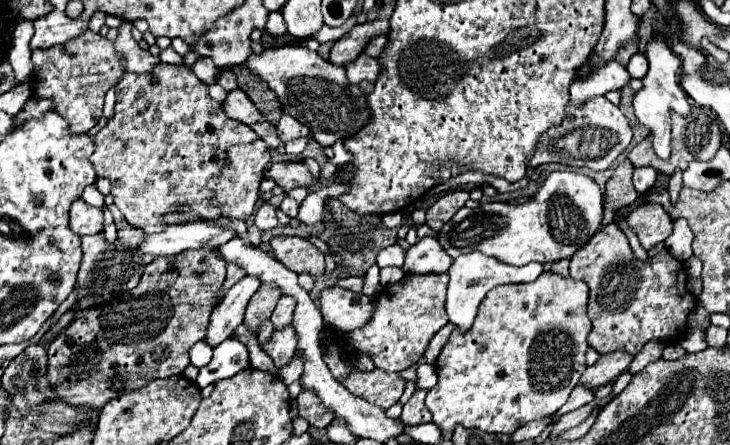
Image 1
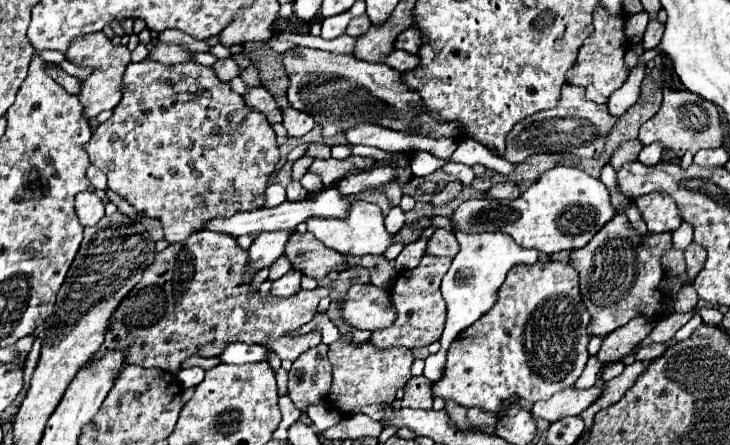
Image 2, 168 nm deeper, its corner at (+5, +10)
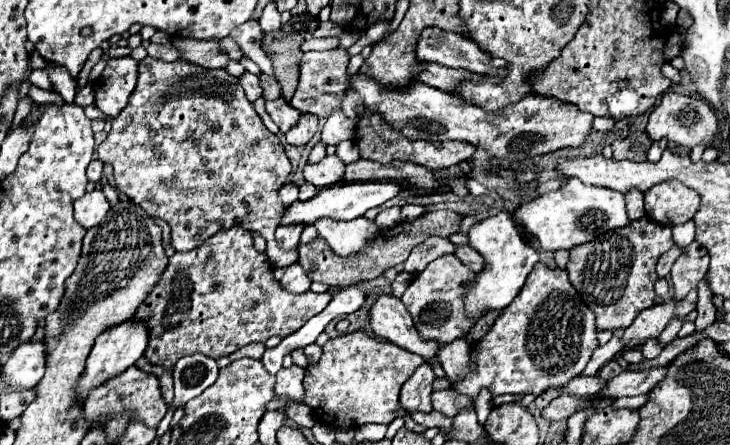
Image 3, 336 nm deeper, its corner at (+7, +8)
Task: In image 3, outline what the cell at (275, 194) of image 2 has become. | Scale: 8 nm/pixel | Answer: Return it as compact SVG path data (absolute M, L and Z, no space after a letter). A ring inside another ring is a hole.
M286 183L286 185L278 191L278 197L280 197L280 201L288 207L288 203L298 201L298 187L292 185L292 183Z

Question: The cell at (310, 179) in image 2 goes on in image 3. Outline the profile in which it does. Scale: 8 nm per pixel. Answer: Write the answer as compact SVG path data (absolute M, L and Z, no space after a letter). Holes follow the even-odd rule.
M328 155L320 163L304 167L304 179L318 189L340 183L342 175L344 175L344 163L336 155Z

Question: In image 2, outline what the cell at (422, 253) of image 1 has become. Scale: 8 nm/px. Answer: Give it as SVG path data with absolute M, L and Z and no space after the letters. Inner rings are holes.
M436 229L436 233L428 241L428 251L430 255L440 255L440 257L454 257L458 253L458 241L454 233L446 229Z

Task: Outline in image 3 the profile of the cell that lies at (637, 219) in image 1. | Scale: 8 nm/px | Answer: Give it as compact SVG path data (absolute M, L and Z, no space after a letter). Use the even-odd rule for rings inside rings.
M668 181L644 193L646 217L660 225L680 225L692 219L698 207L698 193L682 183Z

